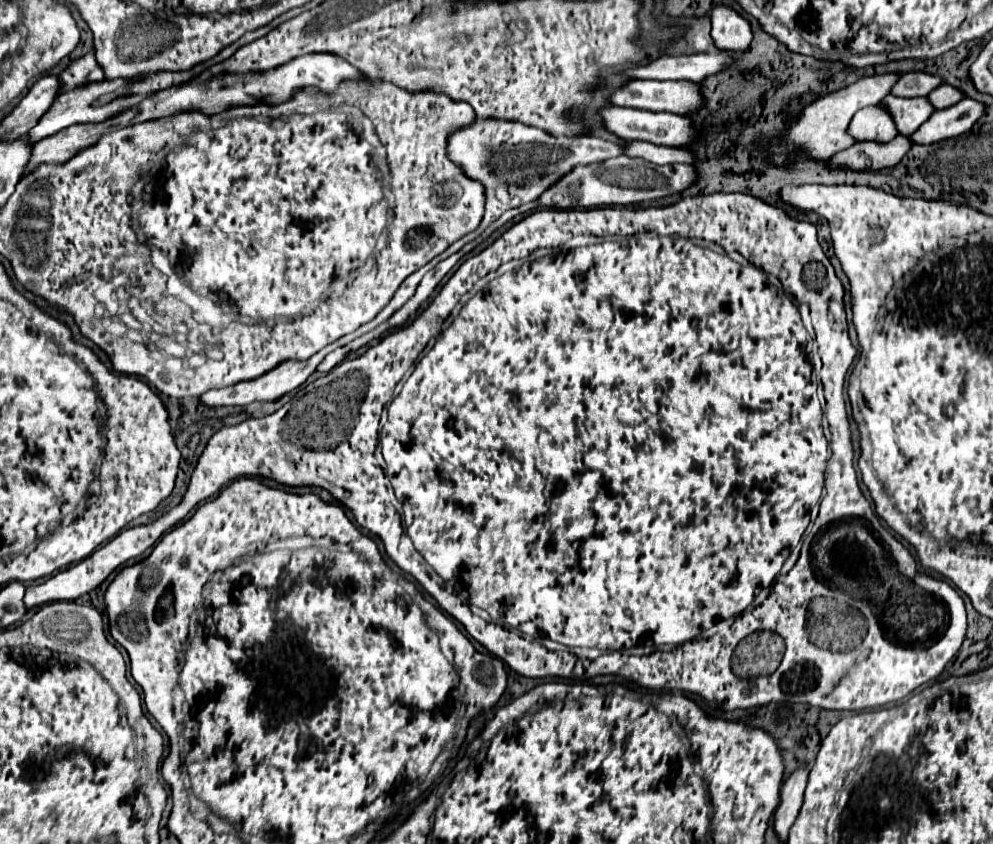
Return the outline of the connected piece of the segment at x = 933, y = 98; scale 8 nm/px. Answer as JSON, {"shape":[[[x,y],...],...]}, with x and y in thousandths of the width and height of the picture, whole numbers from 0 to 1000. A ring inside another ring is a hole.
{"shape":[[[949,98],[935,113],[935,117],[941,129],[953,129],[953,127],[959,127],[961,122],[965,122],[967,117],[971,117],[971,113],[969,113],[969,108],[961,108],[961,103],[953,103],[953,98]]]}

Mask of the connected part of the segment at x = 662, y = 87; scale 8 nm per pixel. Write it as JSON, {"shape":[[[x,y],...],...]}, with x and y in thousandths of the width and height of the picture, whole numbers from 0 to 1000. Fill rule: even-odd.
{"shape":[[[634,96],[616,110],[612,122],[691,136],[707,124],[707,113],[705,101],[693,96]]]}

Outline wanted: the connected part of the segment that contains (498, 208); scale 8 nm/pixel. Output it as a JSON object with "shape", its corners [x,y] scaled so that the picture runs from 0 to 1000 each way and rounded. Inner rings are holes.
{"shape":[[[479,139],[473,148],[459,153],[453,158],[449,169],[451,188],[461,195],[473,212],[481,212],[487,219],[489,229],[489,257],[485,259],[479,276],[469,278],[469,288],[483,278],[497,259],[502,259],[508,250],[516,245],[524,245],[532,238],[538,238],[560,217],[570,203],[574,203],[582,193],[596,193],[612,186],[626,184],[626,177],[610,165],[602,165],[596,160],[588,162],[560,162],[542,150],[534,150],[522,143],[508,143],[508,141],[483,141]],[[499,222],[506,222],[512,229],[510,241],[499,233]]]}

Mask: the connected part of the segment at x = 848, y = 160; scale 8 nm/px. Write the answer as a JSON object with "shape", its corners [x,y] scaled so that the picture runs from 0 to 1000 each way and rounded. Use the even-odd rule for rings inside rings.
{"shape":[[[902,160],[896,169],[860,169],[836,188],[838,200],[854,198],[856,203],[888,203],[904,195],[916,179],[918,169],[910,160]]]}

